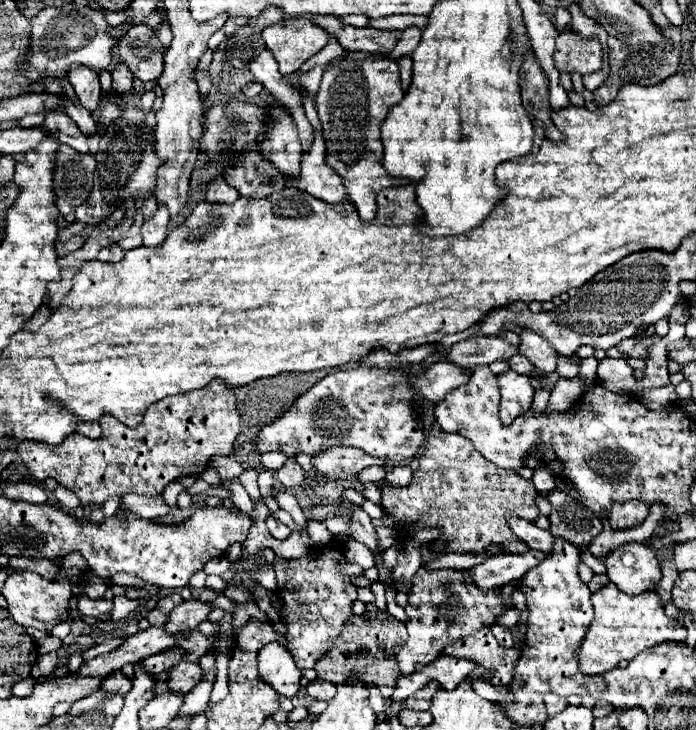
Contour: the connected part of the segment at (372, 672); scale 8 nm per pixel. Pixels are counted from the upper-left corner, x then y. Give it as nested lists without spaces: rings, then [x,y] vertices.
[[[366,612],[364,616],[352,616],[348,618],[348,624],[344,624],[344,632],[340,632],[336,644],[316,662],[314,670],[320,680],[332,682],[332,684],[344,684],[348,680],[350,670],[366,672],[366,684],[374,684],[382,688],[385,699],[391,698],[396,680],[400,678],[400,668],[396,664],[396,658],[392,656],[392,648],[396,644],[404,644],[408,638],[406,626],[398,622],[388,612]]]

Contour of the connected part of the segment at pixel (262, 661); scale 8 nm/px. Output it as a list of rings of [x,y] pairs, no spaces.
[[[270,642],[258,652],[258,674],[260,680],[270,684],[280,696],[294,698],[300,690],[300,670],[296,668],[290,652],[278,644]]]

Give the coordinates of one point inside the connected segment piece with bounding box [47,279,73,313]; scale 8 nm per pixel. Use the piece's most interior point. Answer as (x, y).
(56, 291)

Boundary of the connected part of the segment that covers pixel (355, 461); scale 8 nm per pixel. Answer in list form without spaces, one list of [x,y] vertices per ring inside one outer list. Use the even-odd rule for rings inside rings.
[[[334,446],[318,456],[312,456],[312,462],[316,470],[328,476],[330,480],[354,478],[360,470],[368,466],[386,466],[386,460],[372,458],[360,448],[346,448],[346,446]]]

